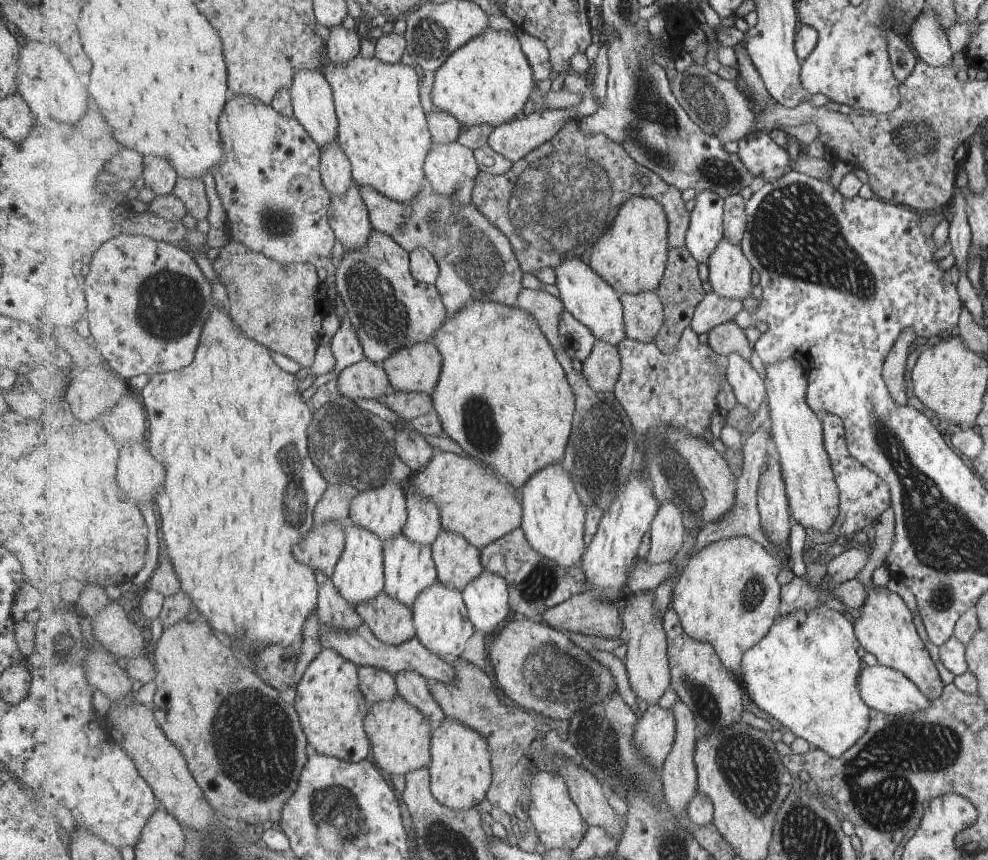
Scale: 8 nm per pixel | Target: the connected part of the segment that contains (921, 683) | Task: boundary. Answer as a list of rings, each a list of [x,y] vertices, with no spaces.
[[[866,585],[866,601],[860,608],[860,617],[854,619],[855,632],[860,644],[866,652],[873,654],[881,665],[901,671],[929,701],[940,696],[941,680],[935,670],[936,664],[931,664],[927,650],[923,650],[921,640],[911,622],[911,612],[905,608],[903,600],[887,587]]]

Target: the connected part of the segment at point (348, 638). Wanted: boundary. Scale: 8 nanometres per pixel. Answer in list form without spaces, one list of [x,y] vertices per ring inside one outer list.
[[[365,622],[352,631],[319,623],[319,640],[322,648],[338,650],[345,658],[353,661],[359,667],[371,665],[387,670],[393,676],[396,676],[398,672],[415,671],[422,674],[430,683],[434,681],[452,683],[456,677],[452,661],[444,660],[431,652],[417,635],[403,644],[392,645],[383,642]]]

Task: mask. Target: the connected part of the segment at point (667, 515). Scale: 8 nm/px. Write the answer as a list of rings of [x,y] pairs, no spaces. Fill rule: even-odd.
[[[663,501],[652,522],[651,545],[647,560],[651,564],[672,562],[685,544],[688,532],[682,508],[673,501]]]

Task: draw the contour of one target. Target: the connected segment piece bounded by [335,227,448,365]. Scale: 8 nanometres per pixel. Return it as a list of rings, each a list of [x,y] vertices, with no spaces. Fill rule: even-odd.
[[[374,227],[365,246],[355,250],[343,250],[342,259],[335,267],[337,290],[345,302],[348,315],[369,361],[382,365],[397,349],[419,341],[429,341],[435,336],[438,328],[448,319],[448,312],[436,285],[422,284],[414,277],[408,250],[390,234]]]

